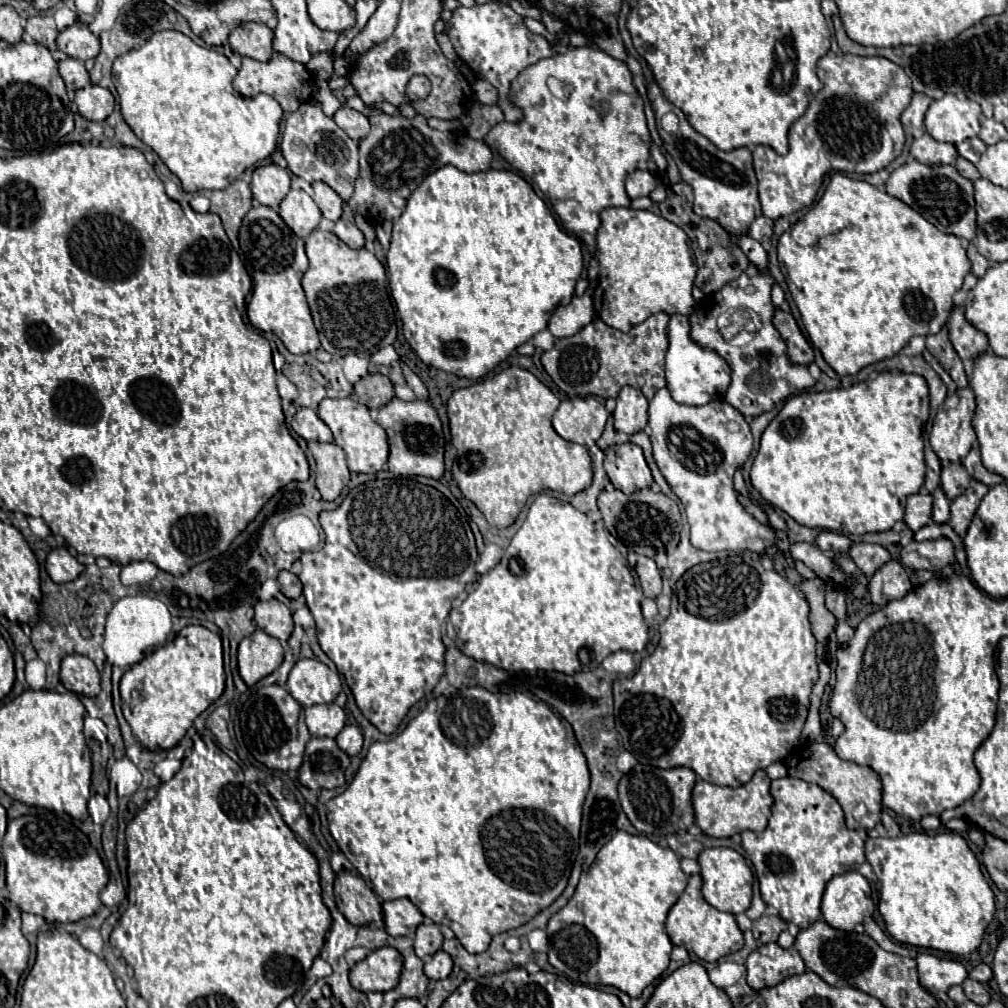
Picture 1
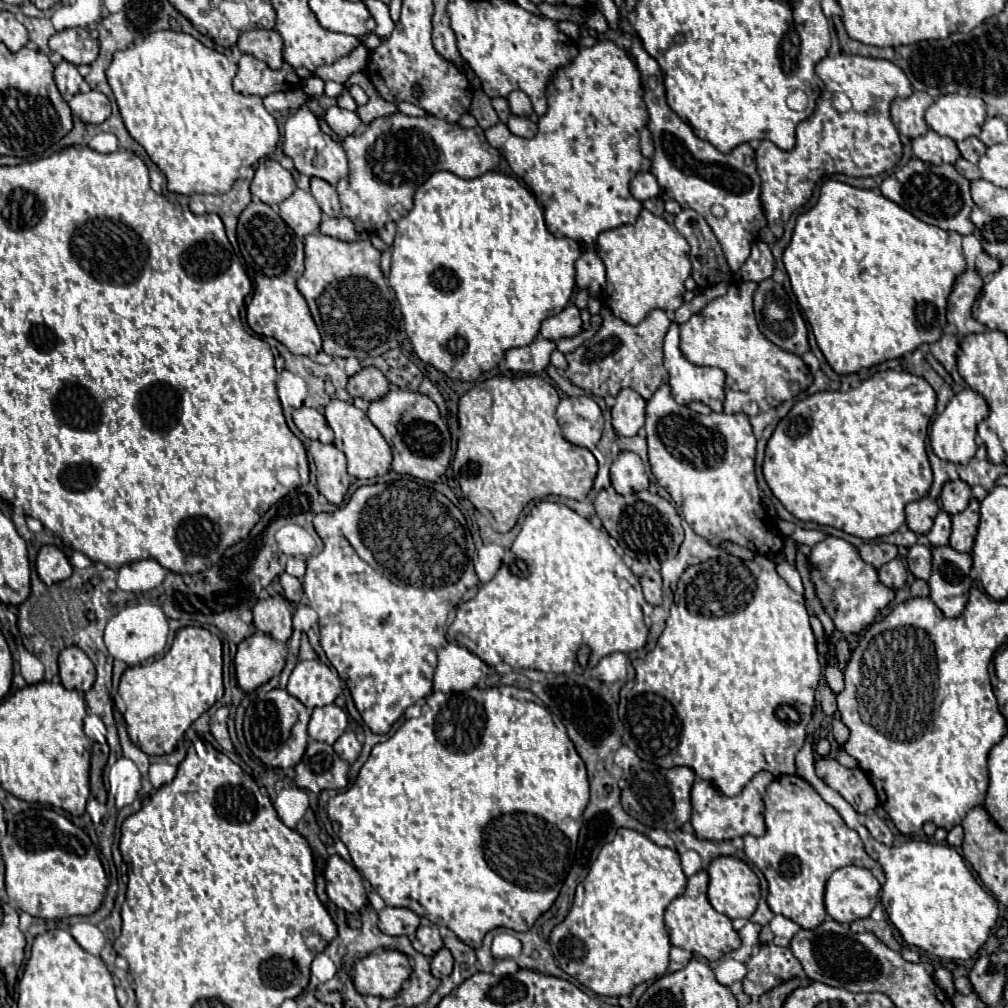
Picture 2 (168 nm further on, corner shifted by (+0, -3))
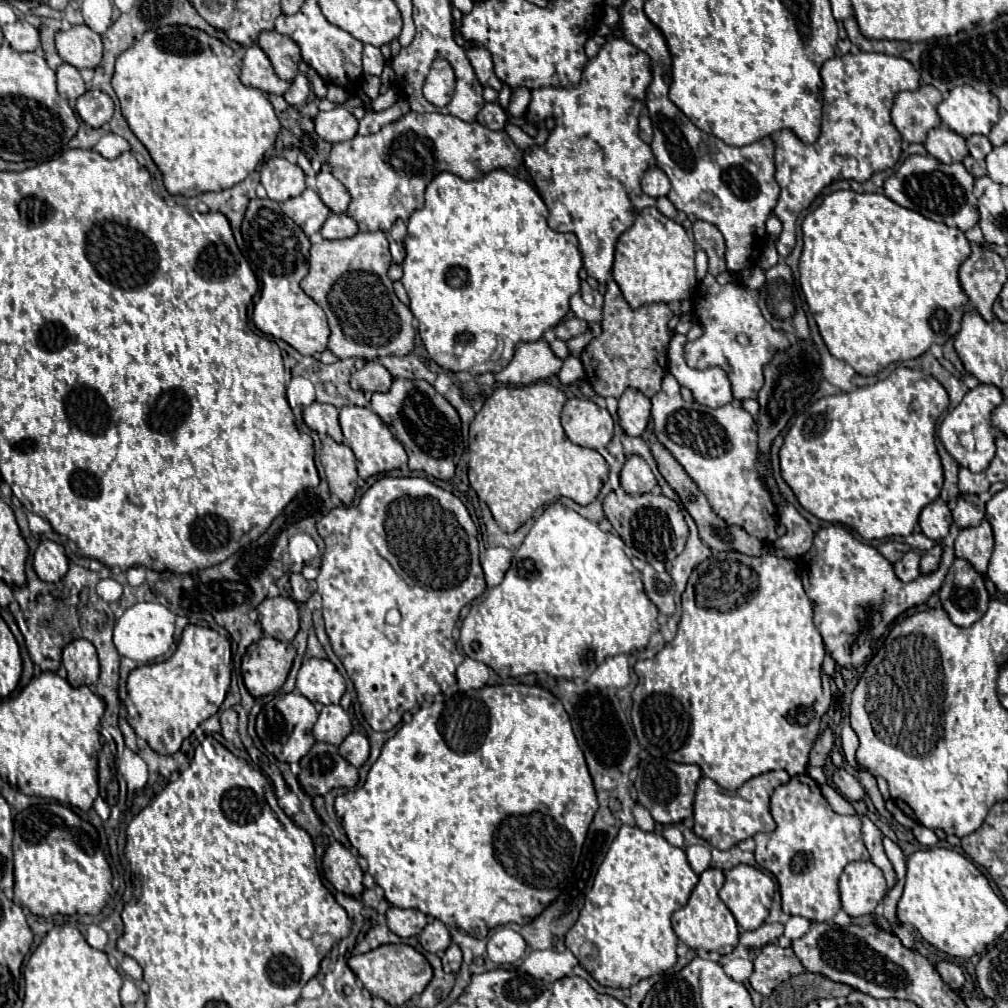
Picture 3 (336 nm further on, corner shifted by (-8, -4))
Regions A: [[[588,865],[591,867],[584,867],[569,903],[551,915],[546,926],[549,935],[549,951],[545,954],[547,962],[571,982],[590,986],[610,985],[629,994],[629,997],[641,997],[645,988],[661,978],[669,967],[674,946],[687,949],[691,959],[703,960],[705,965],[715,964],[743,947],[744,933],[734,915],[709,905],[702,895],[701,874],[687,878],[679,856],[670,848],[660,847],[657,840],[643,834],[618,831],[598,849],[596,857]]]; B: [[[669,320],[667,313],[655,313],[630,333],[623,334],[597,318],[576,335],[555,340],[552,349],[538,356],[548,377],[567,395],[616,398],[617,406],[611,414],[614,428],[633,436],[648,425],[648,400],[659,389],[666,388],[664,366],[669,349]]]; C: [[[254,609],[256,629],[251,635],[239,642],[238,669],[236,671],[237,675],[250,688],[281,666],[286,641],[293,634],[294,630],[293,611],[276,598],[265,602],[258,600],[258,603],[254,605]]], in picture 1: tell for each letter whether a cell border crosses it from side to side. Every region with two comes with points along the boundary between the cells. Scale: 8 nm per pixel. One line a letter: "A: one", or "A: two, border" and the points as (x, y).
A: two, border (688, 878), (686, 886), (670, 907), (664, 922), (665, 932), (674, 945)
B: two, border (616, 398), (616, 394), (624, 386), (630, 385), (638, 388), (647, 400)
C: two, border (256, 628), (264, 630), (284, 645)

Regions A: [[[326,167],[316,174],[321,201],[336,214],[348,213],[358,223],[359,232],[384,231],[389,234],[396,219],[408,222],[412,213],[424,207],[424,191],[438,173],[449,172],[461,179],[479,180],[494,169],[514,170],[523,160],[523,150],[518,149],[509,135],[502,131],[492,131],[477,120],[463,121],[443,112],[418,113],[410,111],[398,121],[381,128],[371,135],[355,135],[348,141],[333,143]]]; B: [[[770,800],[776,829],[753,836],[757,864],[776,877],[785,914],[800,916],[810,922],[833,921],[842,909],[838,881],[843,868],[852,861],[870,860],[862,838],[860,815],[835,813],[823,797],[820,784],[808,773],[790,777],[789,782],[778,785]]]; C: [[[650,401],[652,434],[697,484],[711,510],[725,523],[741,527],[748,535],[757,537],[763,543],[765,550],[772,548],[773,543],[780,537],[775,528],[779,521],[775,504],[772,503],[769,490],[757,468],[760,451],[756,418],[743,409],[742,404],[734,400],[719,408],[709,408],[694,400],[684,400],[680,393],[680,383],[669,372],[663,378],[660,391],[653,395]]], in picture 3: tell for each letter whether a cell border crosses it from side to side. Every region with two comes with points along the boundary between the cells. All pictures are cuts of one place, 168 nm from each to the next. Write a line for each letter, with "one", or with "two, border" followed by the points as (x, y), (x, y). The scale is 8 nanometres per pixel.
A: two, border (326, 168), (348, 192), (349, 201), (346, 212)
B: one
C: one

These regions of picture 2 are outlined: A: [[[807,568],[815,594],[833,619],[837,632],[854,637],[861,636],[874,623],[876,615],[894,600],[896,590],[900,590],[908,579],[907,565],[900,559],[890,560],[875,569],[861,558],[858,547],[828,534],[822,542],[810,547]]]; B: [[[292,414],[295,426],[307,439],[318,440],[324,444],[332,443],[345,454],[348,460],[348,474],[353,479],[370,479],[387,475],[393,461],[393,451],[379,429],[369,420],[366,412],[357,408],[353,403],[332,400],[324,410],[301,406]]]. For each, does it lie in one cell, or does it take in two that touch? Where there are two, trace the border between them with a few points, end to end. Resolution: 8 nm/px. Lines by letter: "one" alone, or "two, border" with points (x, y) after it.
A: two, border (878, 569), (877, 577), (880, 581), (895, 590)
B: two, border (323, 410), (324, 418), (333, 433), (333, 442)

